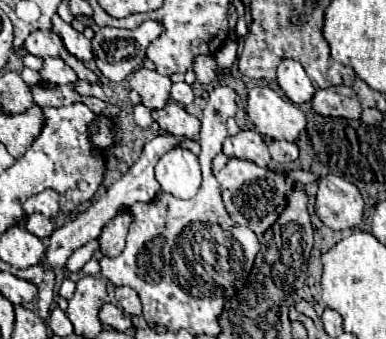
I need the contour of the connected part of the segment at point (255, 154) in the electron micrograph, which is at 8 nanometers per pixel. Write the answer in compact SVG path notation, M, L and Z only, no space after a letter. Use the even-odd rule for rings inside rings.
M250 129L240 131L236 137L227 137L223 143L222 152L229 157L254 161L256 165L262 165L262 167L268 167L272 163L262 135Z

